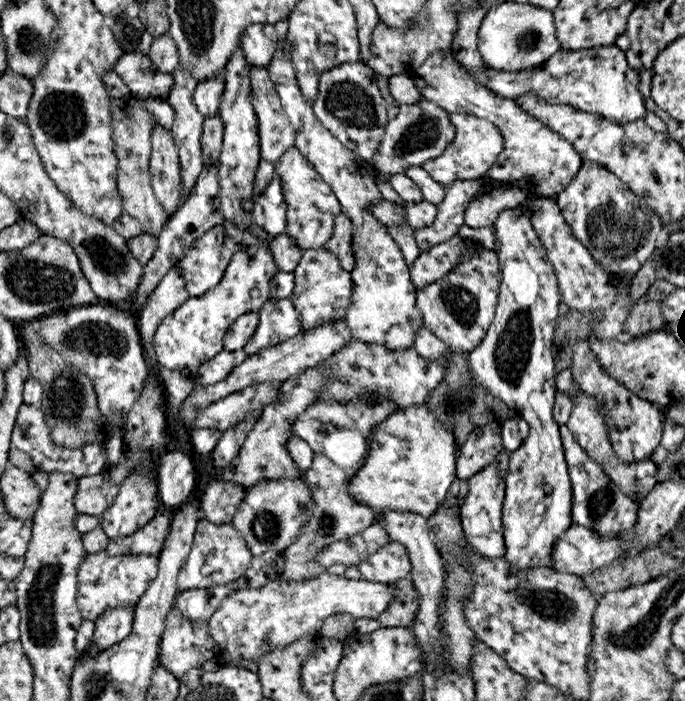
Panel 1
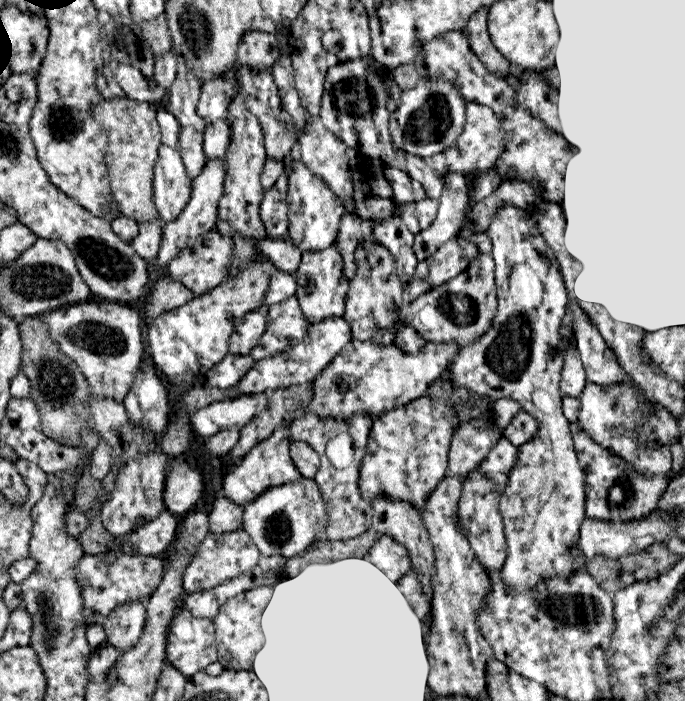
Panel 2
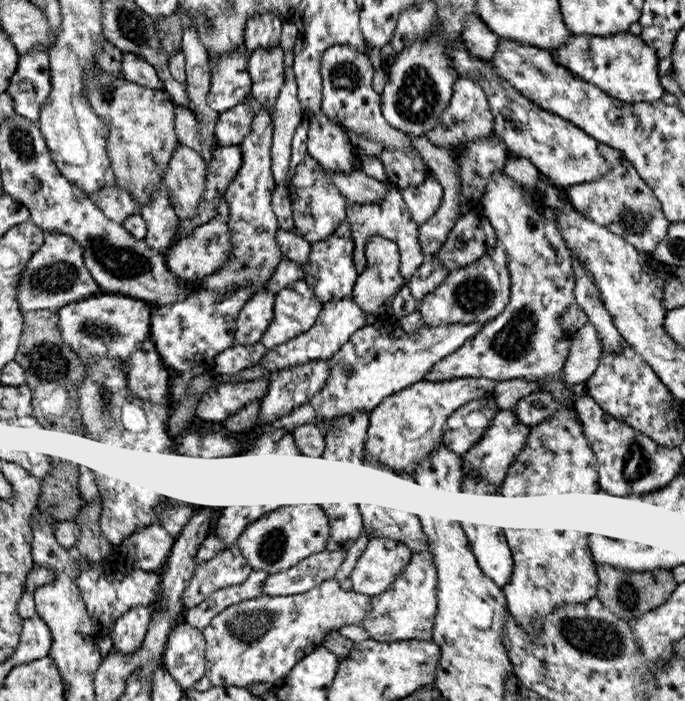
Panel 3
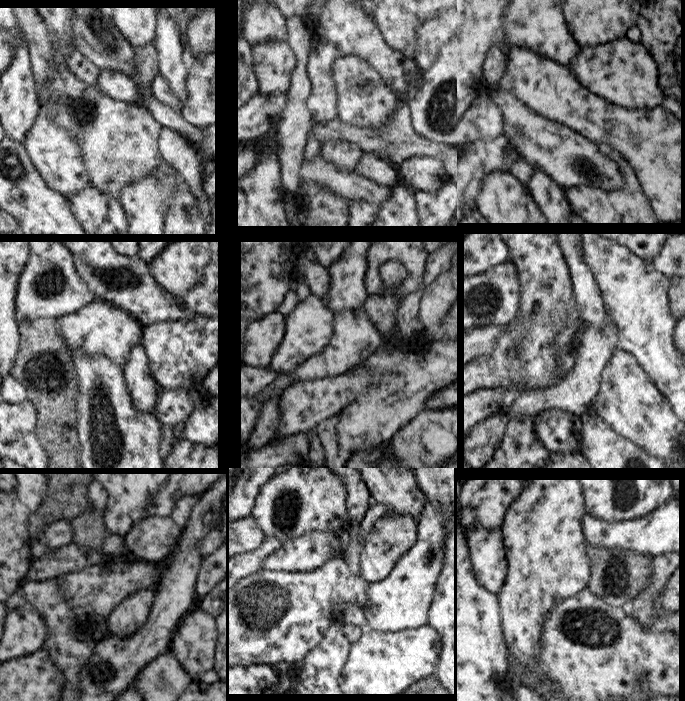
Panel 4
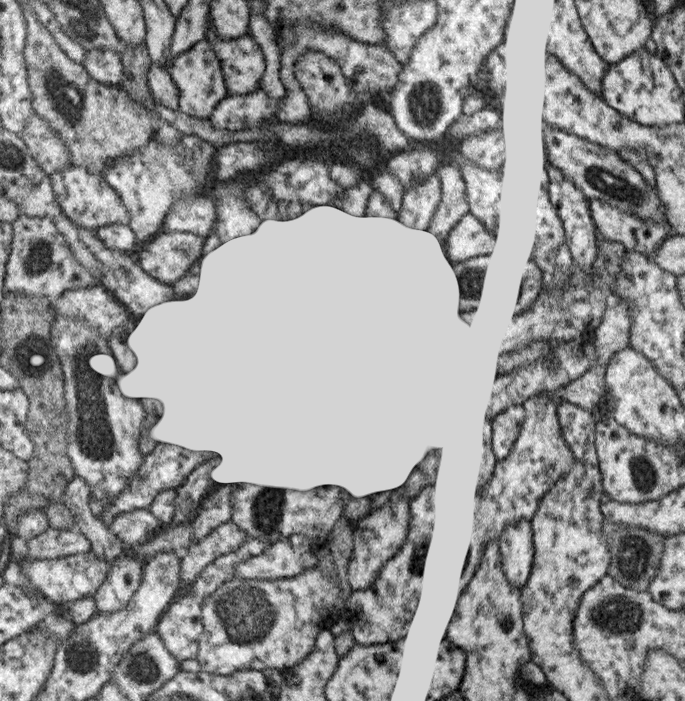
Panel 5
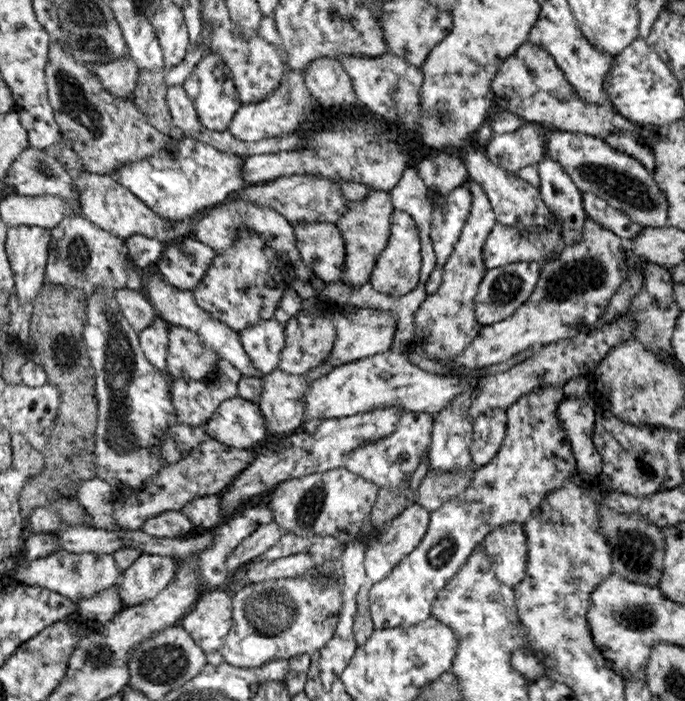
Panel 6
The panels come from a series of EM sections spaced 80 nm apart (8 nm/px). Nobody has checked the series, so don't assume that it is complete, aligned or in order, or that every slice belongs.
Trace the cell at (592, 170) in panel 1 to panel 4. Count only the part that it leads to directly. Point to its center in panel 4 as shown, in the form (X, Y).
(627, 213)

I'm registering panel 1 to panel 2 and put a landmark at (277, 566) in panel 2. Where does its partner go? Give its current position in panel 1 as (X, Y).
(274, 560)

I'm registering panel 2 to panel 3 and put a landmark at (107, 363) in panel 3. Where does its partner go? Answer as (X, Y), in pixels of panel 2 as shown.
(112, 373)

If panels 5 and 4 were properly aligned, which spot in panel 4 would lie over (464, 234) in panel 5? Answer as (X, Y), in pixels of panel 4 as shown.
(486, 243)

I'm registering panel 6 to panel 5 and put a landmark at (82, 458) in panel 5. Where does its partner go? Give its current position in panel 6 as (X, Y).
(104, 456)

